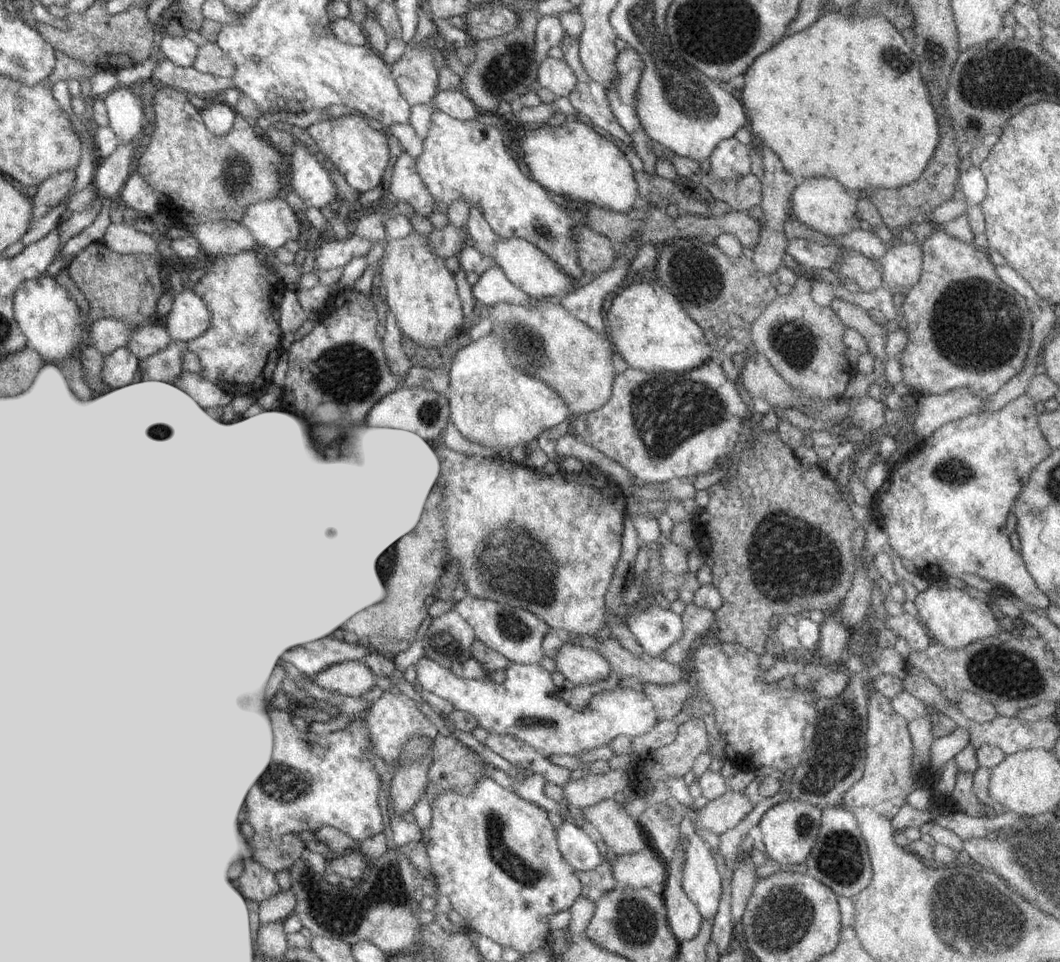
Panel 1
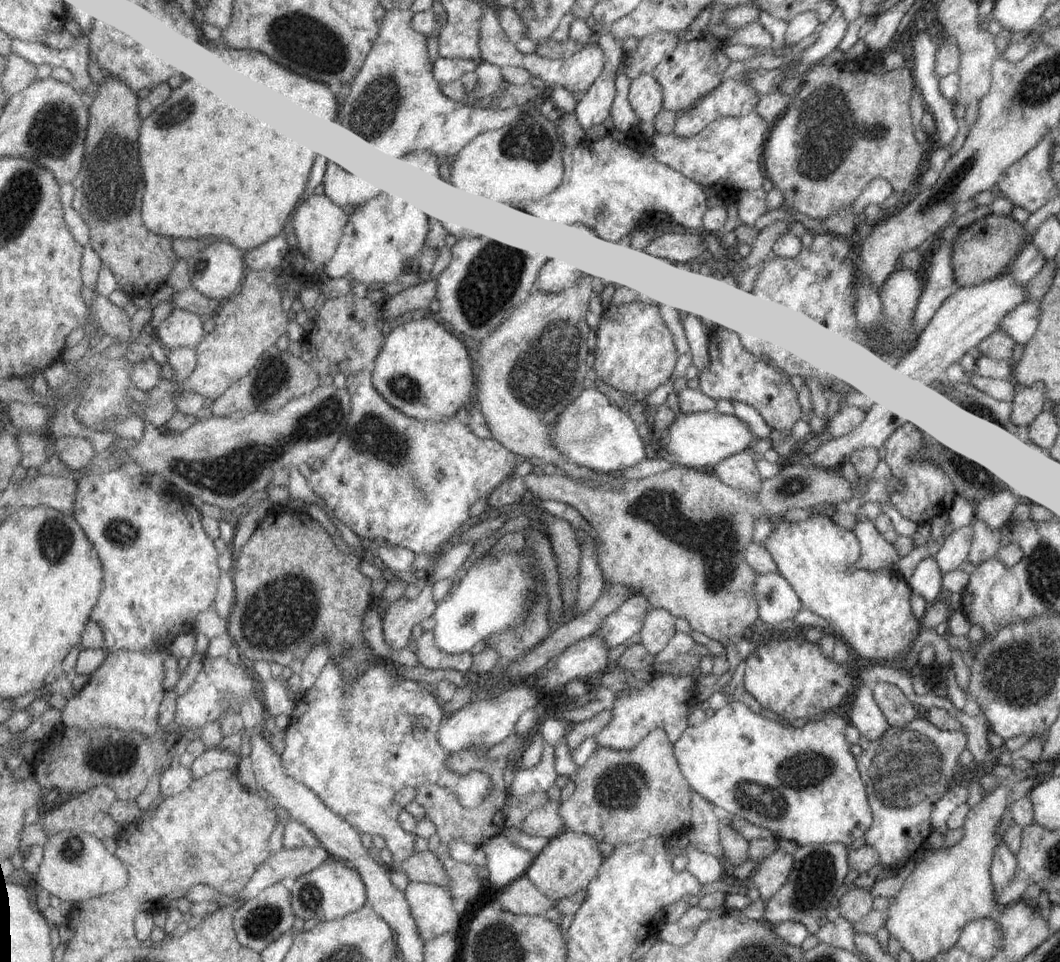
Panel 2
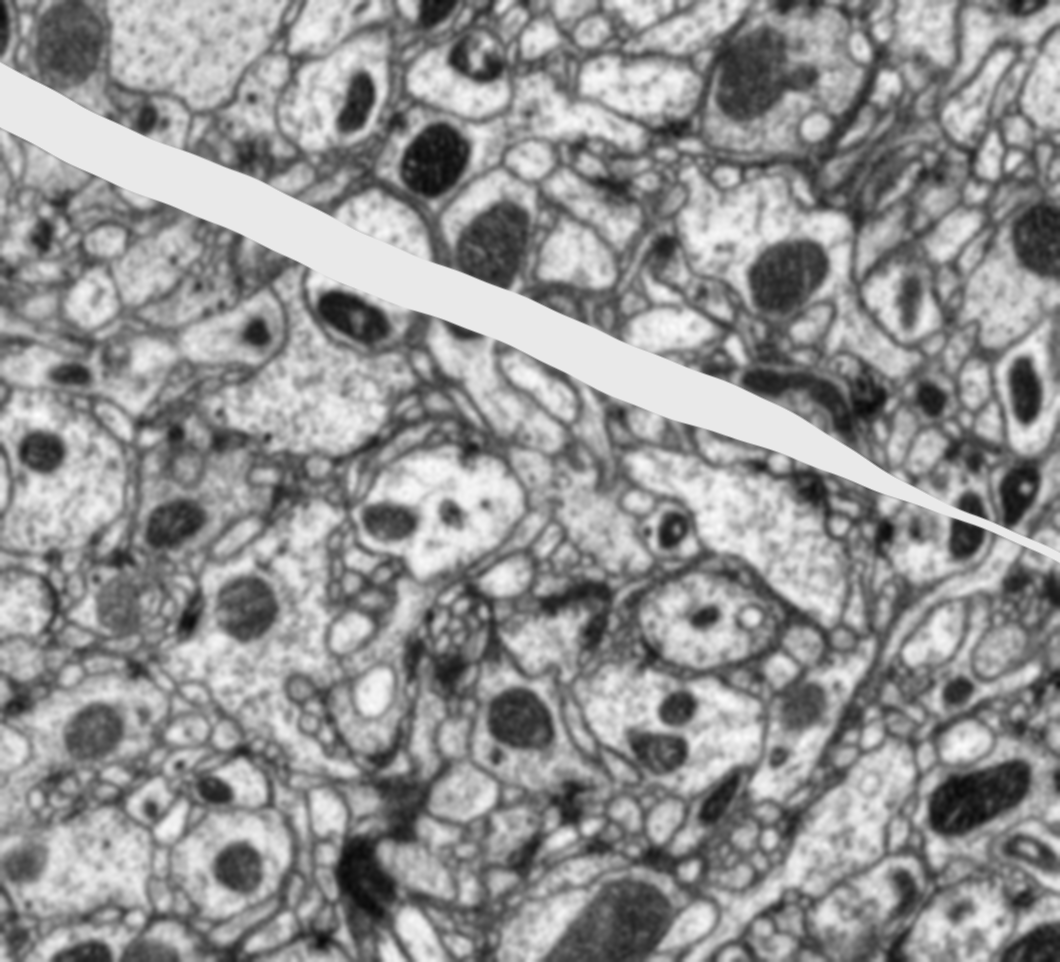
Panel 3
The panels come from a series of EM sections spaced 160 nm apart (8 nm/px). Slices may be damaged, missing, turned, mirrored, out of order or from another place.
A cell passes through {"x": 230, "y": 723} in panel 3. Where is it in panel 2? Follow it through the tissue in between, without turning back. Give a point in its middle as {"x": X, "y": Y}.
{"x": 294, "y": 864}

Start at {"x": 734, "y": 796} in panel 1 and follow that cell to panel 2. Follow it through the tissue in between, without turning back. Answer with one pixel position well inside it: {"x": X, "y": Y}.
{"x": 422, "y": 867}

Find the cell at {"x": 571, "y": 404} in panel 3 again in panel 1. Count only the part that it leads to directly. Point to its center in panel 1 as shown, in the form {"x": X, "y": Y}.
{"x": 492, "y": 405}

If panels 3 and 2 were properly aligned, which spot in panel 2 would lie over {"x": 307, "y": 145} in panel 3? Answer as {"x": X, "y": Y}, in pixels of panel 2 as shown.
{"x": 351, "y": 281}

